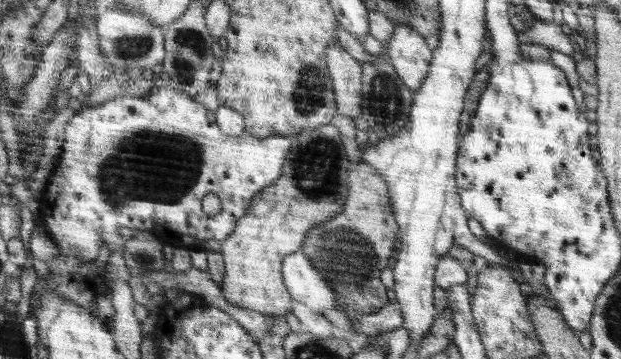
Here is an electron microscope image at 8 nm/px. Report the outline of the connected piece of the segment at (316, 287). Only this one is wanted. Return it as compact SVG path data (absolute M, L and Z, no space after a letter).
M297 251L288 254L283 260L283 279L292 298L303 303L308 309L323 315L331 309L339 309L341 312L344 306L340 306L339 295L336 294L333 286L328 285L328 279L313 265L311 258L304 251Z

